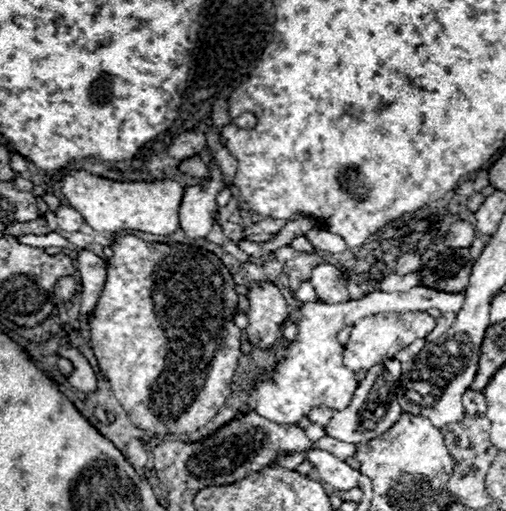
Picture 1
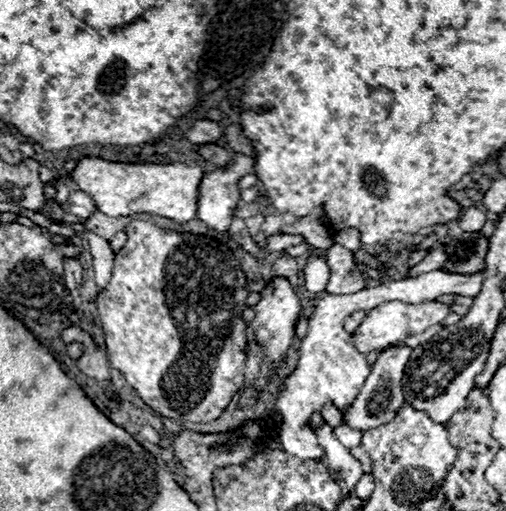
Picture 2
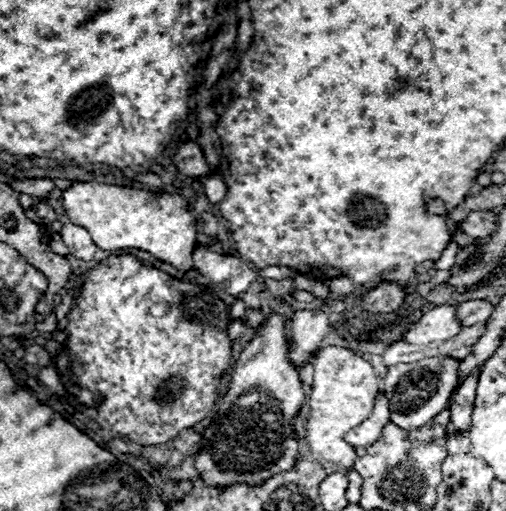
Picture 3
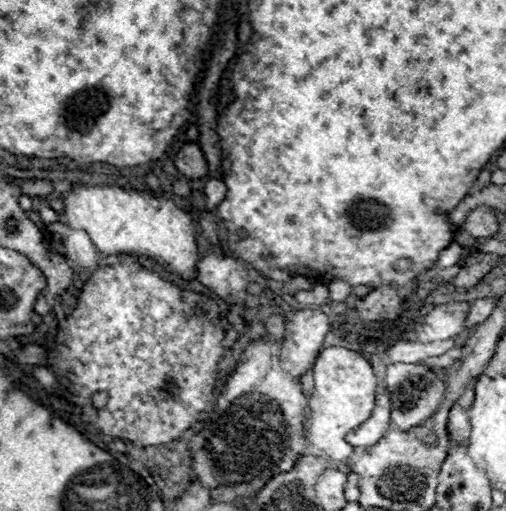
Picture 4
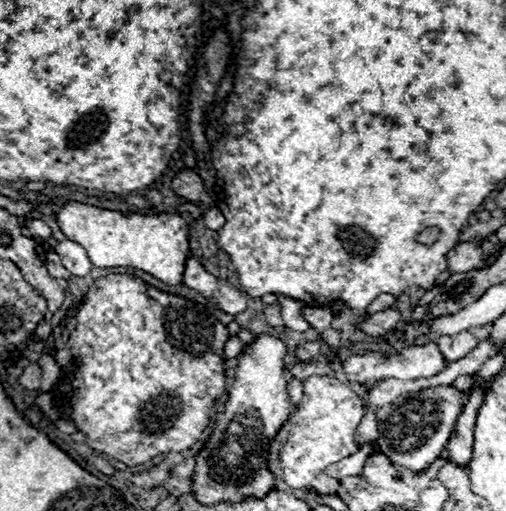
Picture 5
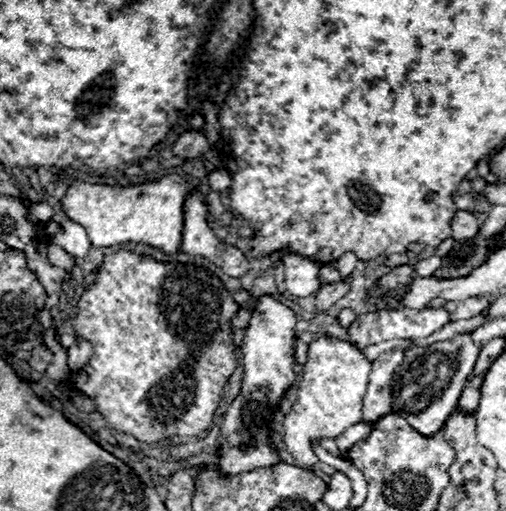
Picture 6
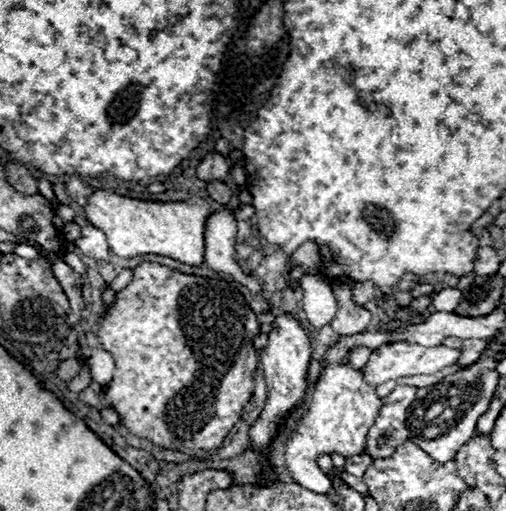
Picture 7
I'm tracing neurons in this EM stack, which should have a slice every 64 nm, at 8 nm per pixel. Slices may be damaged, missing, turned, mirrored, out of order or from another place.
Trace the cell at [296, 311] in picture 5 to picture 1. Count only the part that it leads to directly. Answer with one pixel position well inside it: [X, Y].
[306, 294]

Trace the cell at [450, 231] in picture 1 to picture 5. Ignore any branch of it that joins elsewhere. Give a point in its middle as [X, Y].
[465, 257]

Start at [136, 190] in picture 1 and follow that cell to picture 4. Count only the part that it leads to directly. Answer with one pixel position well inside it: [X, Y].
[119, 220]

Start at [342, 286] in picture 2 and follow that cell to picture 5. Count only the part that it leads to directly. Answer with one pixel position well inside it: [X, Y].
[309, 352]

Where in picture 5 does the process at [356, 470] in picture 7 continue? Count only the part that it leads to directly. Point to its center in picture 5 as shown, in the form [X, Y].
[353, 466]

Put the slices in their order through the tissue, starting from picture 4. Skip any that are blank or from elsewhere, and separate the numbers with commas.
4, 3, 5, 6, 7, 2, 1

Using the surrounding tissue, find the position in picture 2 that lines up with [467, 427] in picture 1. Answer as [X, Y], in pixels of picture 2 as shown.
[472, 419]

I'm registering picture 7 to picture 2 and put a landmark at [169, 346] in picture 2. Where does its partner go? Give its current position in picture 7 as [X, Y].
[178, 373]

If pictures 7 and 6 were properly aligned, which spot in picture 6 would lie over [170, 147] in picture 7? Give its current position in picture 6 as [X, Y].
[145, 126]

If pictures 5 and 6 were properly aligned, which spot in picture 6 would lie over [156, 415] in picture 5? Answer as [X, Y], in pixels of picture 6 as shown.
[166, 399]

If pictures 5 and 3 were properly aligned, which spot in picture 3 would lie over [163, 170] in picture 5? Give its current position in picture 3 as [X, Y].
[166, 142]

